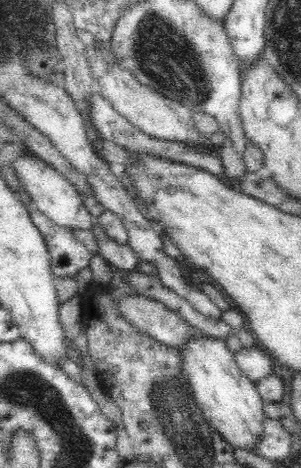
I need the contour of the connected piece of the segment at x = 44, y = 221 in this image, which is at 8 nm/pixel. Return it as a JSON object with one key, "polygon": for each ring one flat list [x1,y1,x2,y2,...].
{"polygon":[[37,210,30,211,30,218,47,244,54,278,74,278,74,275,90,266,92,254,75,240,71,230,58,226]]}

